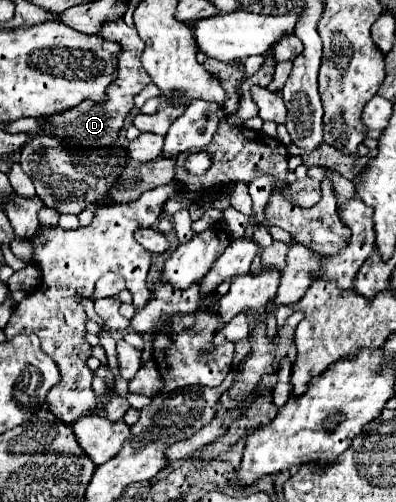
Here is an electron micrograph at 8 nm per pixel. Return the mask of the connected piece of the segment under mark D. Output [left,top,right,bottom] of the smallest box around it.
[44,21,150,147]

